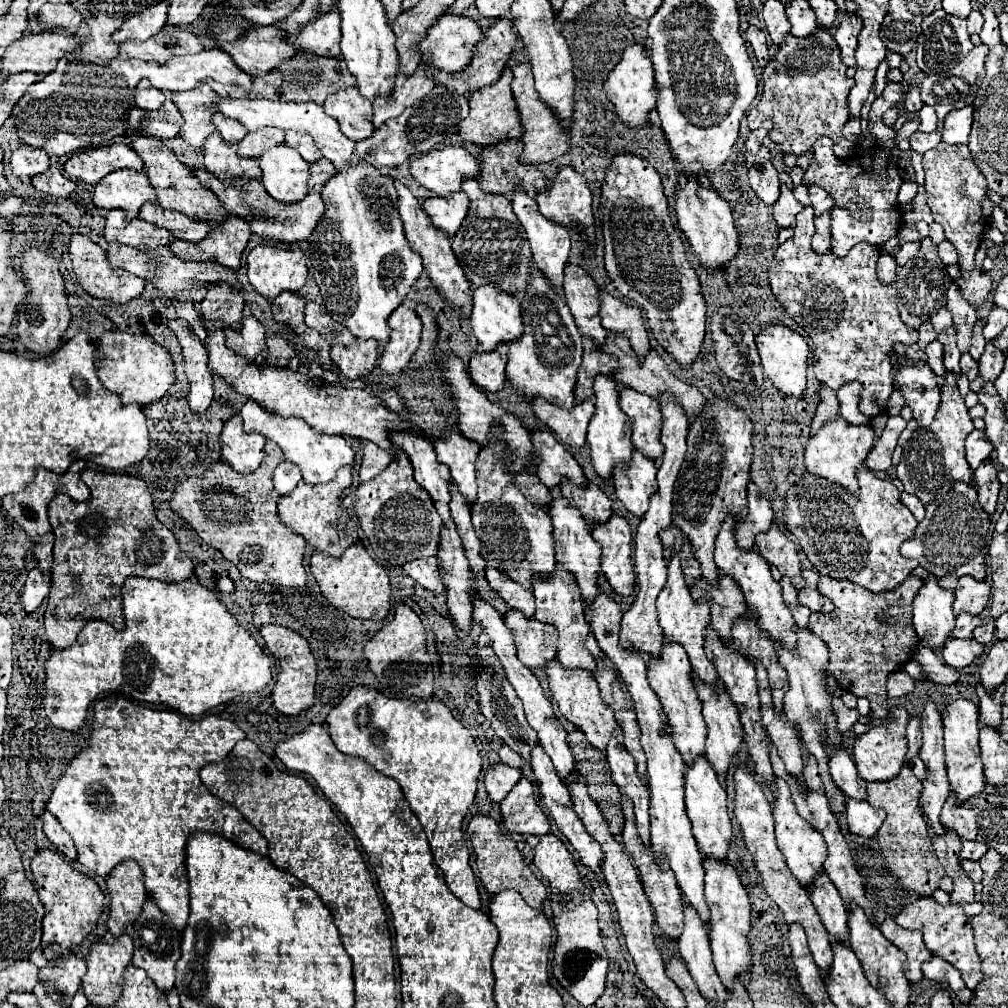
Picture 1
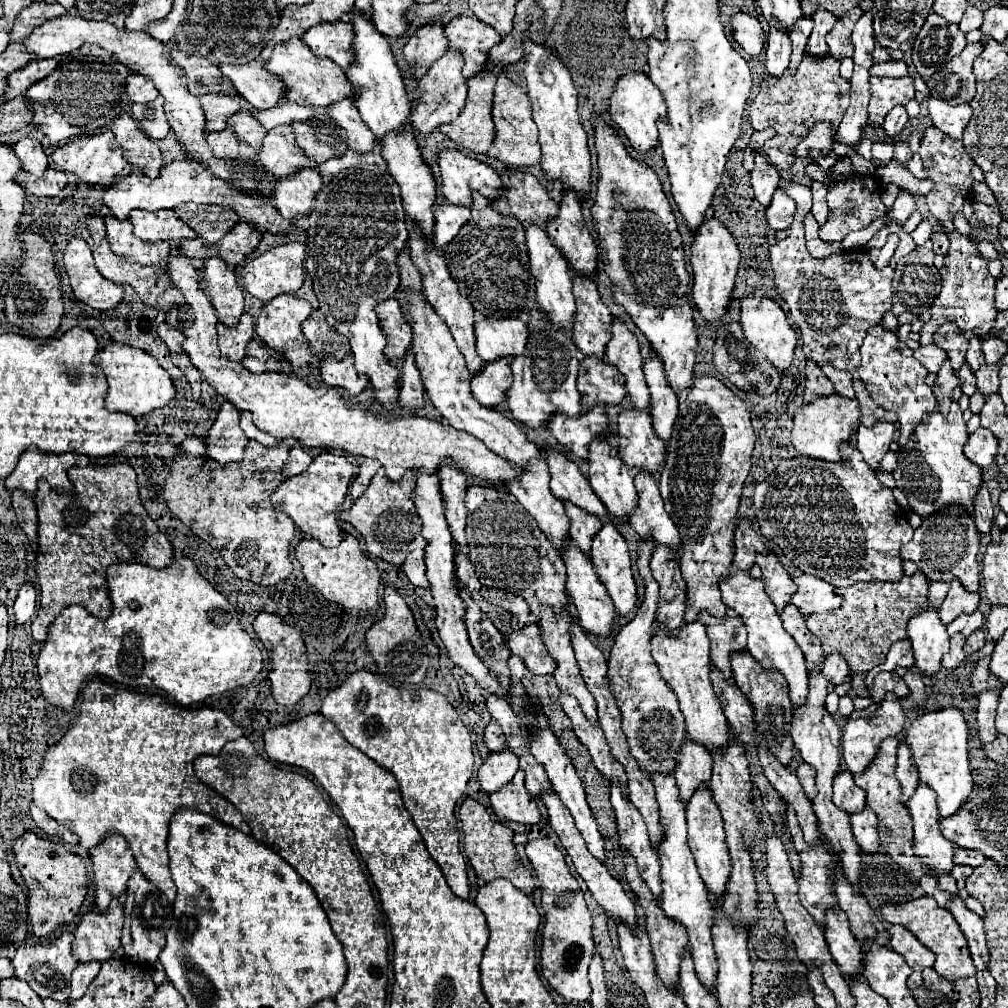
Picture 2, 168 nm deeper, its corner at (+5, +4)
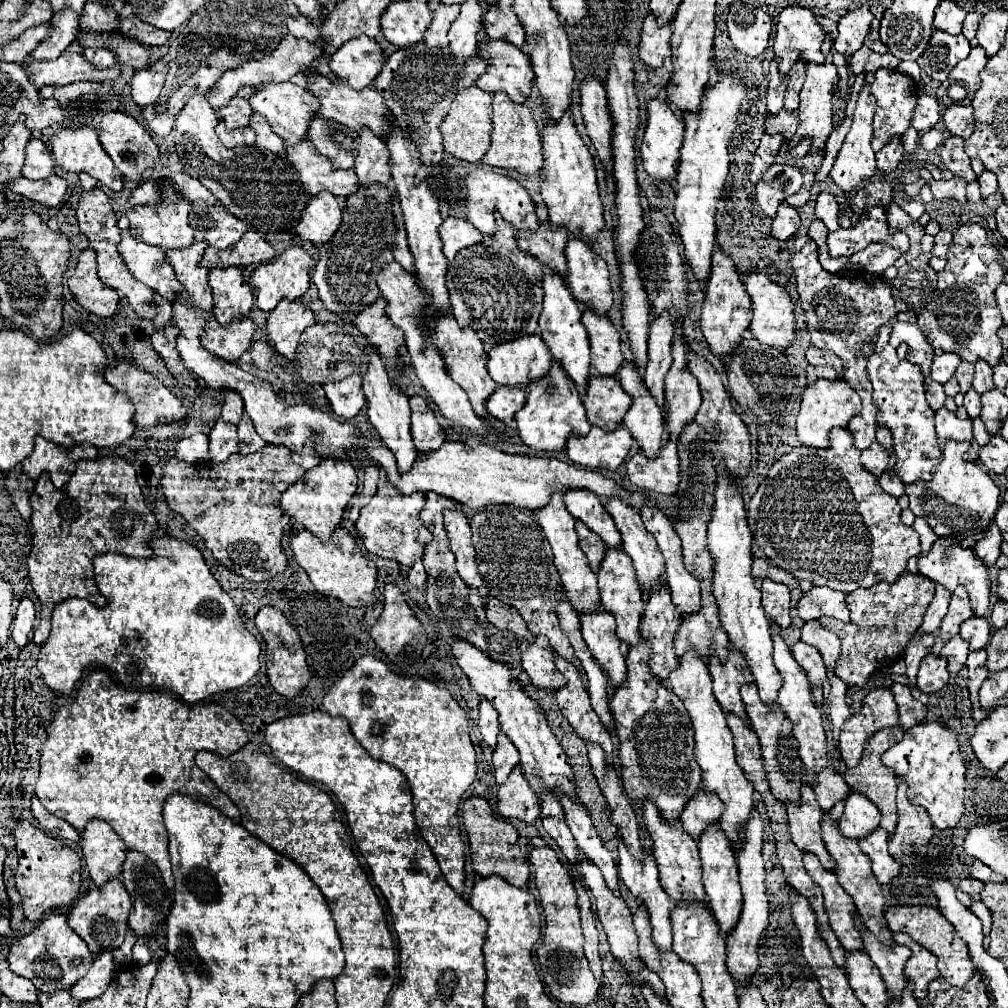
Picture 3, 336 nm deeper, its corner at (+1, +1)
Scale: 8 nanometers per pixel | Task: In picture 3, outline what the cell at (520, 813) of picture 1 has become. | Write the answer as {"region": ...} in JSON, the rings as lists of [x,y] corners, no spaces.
{"region":[[[519,765],[511,771],[507,783],[503,783],[497,791],[497,813],[503,819],[517,819],[529,825],[539,819],[539,797],[531,789]]]}

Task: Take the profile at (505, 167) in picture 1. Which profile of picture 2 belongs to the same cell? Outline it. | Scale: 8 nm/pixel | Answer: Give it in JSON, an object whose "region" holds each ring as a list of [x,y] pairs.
{"region":[[[511,174],[503,198],[493,200],[491,206],[505,216],[515,216],[523,226],[537,224],[545,228],[549,218],[557,216],[557,204],[549,198],[547,190],[531,174]]]}

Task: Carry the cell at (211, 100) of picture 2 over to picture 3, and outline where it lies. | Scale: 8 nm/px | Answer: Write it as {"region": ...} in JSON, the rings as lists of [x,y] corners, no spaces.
{"region":[[[245,87],[241,89],[225,107],[217,109],[219,117],[223,119],[225,127],[231,131],[231,129],[239,129],[239,127],[245,127],[249,123],[249,117],[253,113],[251,105],[249,105],[249,95],[253,93],[251,87]]]}

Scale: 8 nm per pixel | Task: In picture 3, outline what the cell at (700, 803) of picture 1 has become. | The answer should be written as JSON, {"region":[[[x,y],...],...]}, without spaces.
{"region":[[[719,823],[709,825],[709,829],[705,829],[699,835],[697,843],[699,843],[699,855],[701,855],[701,865],[703,865],[703,885],[709,899],[709,907],[721,931],[725,933],[725,929],[733,929],[733,921],[737,921],[737,913],[741,913],[741,885],[739,885],[737,861],[733,857],[731,843],[725,831],[721,831]]]}

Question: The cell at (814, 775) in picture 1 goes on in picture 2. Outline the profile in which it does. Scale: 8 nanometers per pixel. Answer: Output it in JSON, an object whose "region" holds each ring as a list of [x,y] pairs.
{"region":[[[803,762],[803,764],[797,768],[797,776],[799,776],[799,780],[801,780],[807,796],[809,796],[809,798],[815,798],[815,794],[817,794],[817,788],[815,788],[815,770],[813,770],[809,764]]]}

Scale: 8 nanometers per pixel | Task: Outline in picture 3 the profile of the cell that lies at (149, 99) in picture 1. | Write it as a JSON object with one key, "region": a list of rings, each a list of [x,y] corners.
{"region":[[[157,61],[157,65],[153,65],[153,69],[135,71],[135,75],[129,83],[133,101],[141,107],[153,105],[157,101],[161,89],[163,89],[165,75],[167,75],[167,63],[165,61]]]}

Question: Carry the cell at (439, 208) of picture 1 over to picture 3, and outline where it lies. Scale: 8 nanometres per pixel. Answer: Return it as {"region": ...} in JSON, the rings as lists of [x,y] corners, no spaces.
{"region":[[[447,217],[439,227],[439,235],[443,241],[443,253],[449,261],[461,249],[483,241],[483,233],[479,229],[475,229],[473,225],[469,225],[469,221],[459,219],[459,217]]]}

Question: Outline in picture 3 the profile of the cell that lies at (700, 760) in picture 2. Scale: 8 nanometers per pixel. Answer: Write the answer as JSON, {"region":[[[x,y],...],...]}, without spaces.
{"region":[[[699,787],[695,791],[695,795],[687,801],[679,821],[685,827],[685,831],[689,831],[693,839],[697,839],[709,823],[719,821],[723,809],[725,809],[725,805],[717,797],[717,793],[709,793],[703,787]]]}

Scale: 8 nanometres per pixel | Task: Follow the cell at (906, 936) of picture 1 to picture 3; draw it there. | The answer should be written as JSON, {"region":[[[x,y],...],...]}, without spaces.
{"region":[[[895,933],[893,939],[911,949],[911,957],[905,963],[905,977],[907,977],[907,981],[913,981],[913,985],[915,985],[913,995],[917,999],[927,997],[927,983],[939,977],[937,957],[933,953],[929,953],[927,949],[921,949],[921,945],[917,945],[905,933]]]}

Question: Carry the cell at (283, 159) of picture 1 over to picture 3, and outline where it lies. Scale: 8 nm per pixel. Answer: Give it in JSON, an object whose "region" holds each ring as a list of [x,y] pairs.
{"region":[[[321,191],[307,197],[307,205],[295,227],[299,237],[319,245],[327,243],[341,223],[341,203],[333,193]]]}

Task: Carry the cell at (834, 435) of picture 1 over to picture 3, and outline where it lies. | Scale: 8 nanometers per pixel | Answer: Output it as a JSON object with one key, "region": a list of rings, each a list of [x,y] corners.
{"region":[[[821,379],[815,385],[807,387],[803,393],[801,409],[797,415],[797,439],[801,445],[827,449],[829,447],[829,433],[833,427],[847,427],[849,421],[861,411],[861,397],[851,389],[845,381],[827,381]]]}

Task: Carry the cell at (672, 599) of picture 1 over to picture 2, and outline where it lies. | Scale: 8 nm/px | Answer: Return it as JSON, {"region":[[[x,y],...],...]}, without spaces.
{"region":[[[691,622],[681,626],[681,632],[677,638],[667,636],[665,630],[659,630],[651,640],[651,654],[659,666],[661,678],[673,688],[673,692],[679,698],[681,712],[685,716],[687,734],[689,738],[697,740],[709,754],[715,750],[723,750],[729,744],[729,726],[725,720],[725,714],[721,710],[721,704],[717,702],[717,696],[713,694],[709,672],[709,640],[705,634],[705,626],[701,622]]]}

